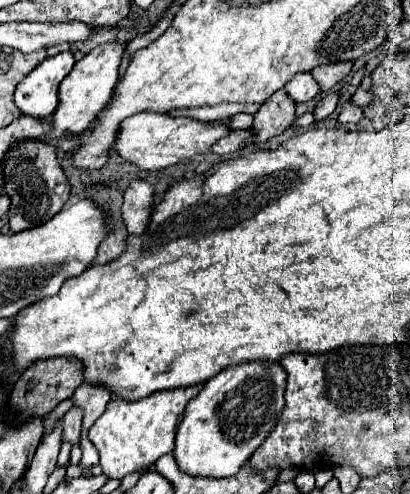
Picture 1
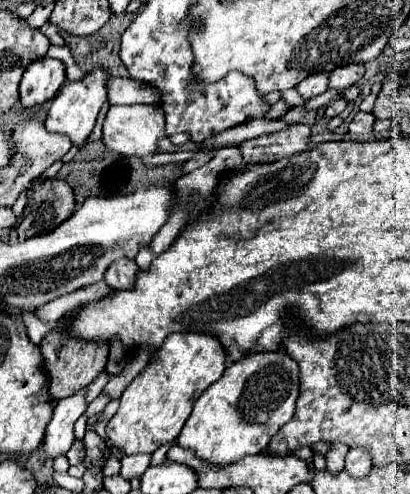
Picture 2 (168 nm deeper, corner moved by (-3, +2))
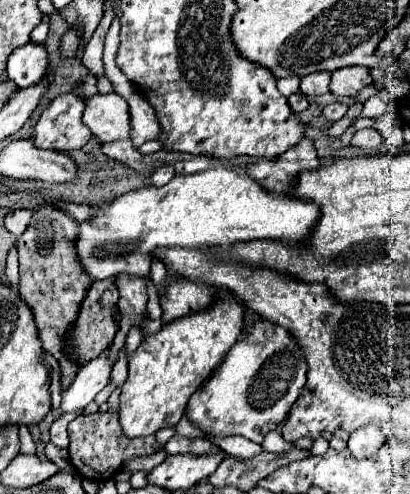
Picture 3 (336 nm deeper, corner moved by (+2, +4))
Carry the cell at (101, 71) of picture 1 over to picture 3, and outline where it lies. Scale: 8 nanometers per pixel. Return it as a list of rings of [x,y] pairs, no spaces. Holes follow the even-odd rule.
[[[72,92],[56,96],[36,124],[34,144],[58,152],[82,148],[92,136],[82,122],[82,112],[84,100],[80,96]]]

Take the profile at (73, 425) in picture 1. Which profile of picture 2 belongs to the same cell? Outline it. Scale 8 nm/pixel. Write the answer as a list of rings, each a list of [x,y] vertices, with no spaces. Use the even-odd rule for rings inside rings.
[[[101,392],[89,406],[87,406],[87,414],[89,416],[95,416],[95,414],[99,414],[99,412],[103,412],[105,410],[105,406],[111,402],[111,398],[105,394],[105,392]]]

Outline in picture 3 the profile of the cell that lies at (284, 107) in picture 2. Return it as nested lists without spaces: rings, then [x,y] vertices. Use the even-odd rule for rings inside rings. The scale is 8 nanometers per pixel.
[[[301,92],[292,94],[290,97],[288,97],[288,104],[296,114],[306,110],[309,106],[309,102],[307,101],[305,95]]]

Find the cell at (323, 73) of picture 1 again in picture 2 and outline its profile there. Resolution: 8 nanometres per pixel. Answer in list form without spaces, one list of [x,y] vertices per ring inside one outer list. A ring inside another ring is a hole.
[[[355,64],[355,66],[341,66],[339,70],[333,70],[329,74],[329,88],[337,88],[337,90],[345,90],[353,84],[357,84],[365,74],[365,66],[363,64]]]

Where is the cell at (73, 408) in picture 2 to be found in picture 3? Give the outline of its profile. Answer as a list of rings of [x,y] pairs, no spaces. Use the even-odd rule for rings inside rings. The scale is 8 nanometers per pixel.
[[[106,352],[90,360],[90,364],[82,366],[76,378],[72,380],[72,384],[62,392],[60,414],[78,412],[86,404],[90,404],[94,396],[108,384],[110,370],[112,370],[112,364],[106,360]]]

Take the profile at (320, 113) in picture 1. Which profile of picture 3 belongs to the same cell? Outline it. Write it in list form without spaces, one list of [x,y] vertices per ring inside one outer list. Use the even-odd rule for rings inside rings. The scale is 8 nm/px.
[[[334,102],[334,104],[324,106],[322,112],[324,112],[324,116],[326,116],[328,122],[336,122],[336,120],[340,120],[346,114],[346,110],[348,110],[346,102]]]

